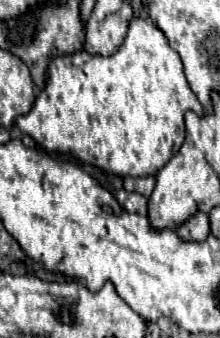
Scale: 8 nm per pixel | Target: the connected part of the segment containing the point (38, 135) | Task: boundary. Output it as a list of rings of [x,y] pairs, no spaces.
[[[134,17],[114,55],[100,57],[80,49],[72,55],[52,59],[42,93],[36,97],[32,111],[16,119],[16,127],[20,133],[30,135],[48,153],[64,153],[120,177],[140,177],[156,175],[160,167],[180,151],[184,141],[184,111],[188,109],[198,115],[204,113],[196,95],[192,95],[192,89],[188,87],[180,57],[152,21]]]

